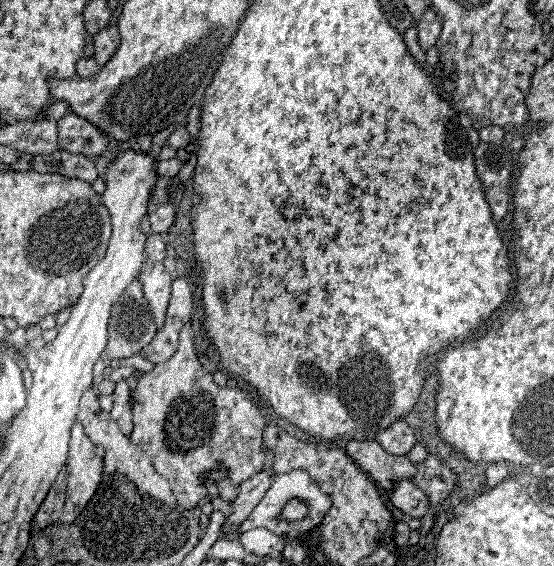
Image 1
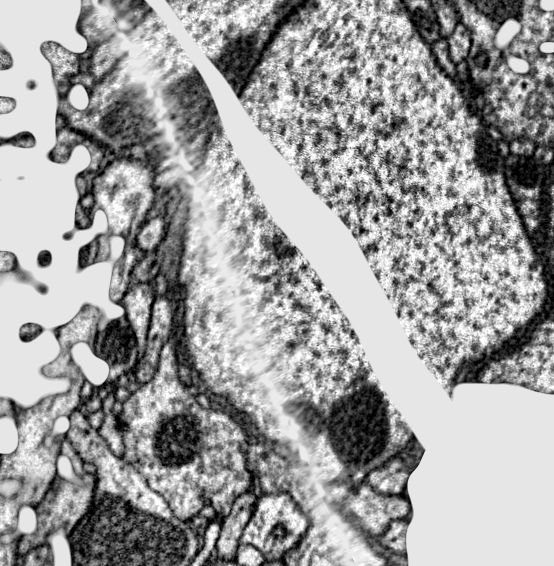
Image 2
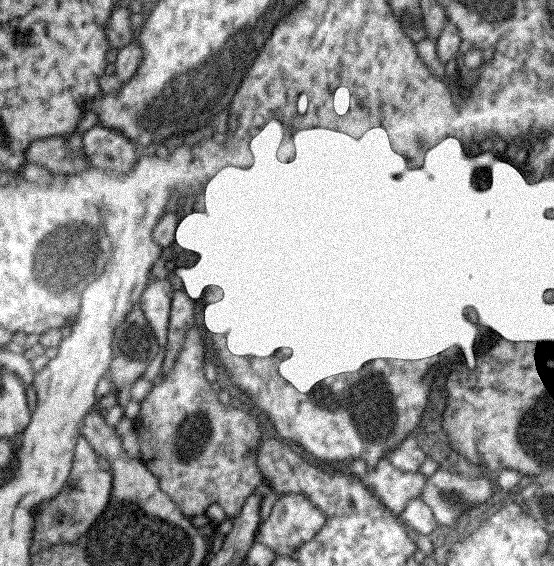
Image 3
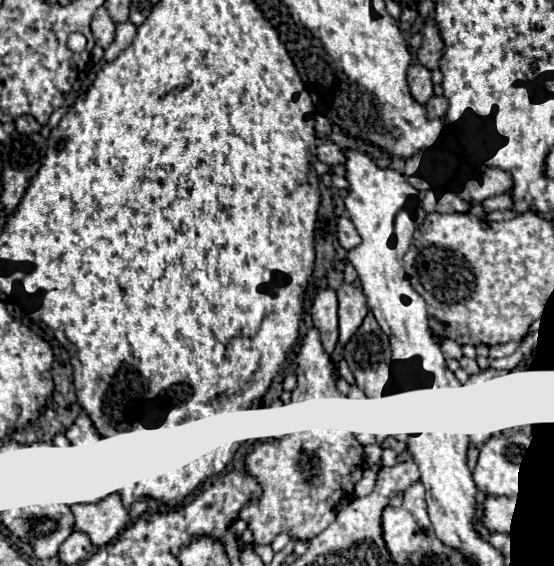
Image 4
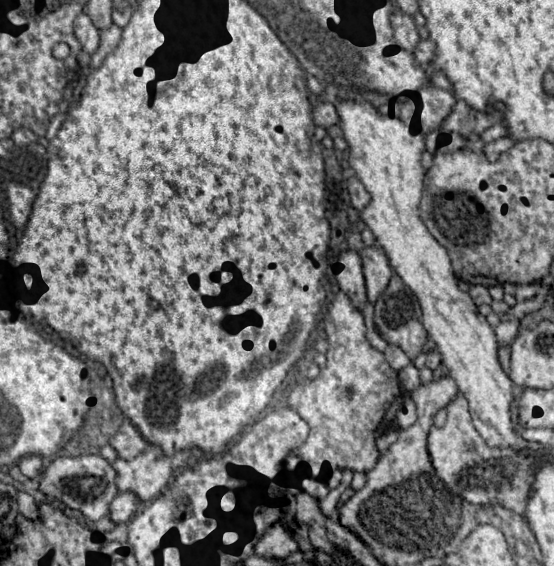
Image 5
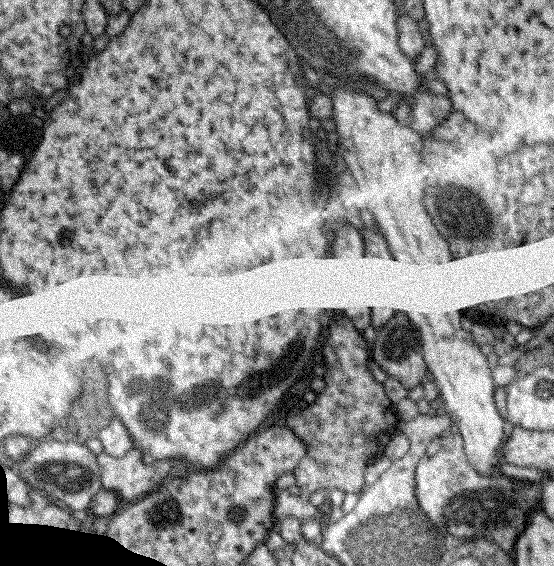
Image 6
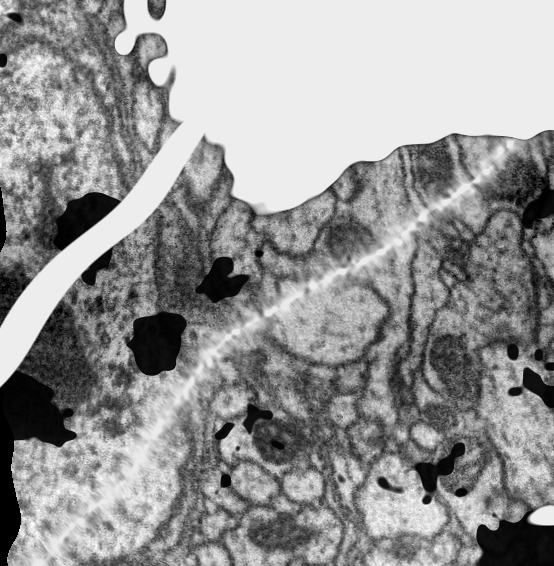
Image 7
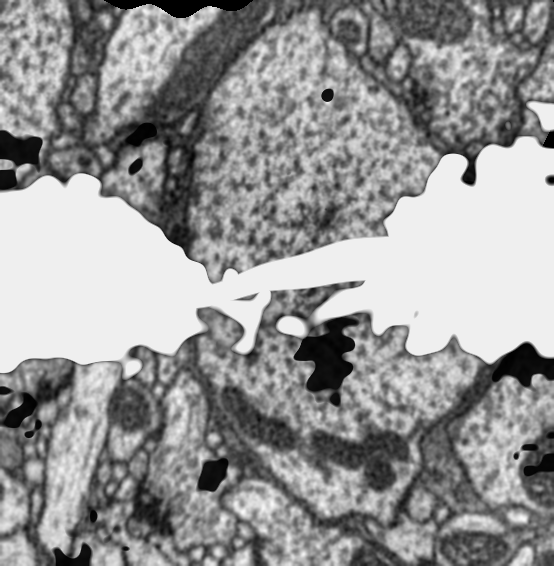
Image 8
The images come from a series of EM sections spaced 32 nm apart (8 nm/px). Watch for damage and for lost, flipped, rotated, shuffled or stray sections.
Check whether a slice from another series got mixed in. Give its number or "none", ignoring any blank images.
7

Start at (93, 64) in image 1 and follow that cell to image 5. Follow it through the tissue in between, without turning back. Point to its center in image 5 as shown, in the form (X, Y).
(426, 50)

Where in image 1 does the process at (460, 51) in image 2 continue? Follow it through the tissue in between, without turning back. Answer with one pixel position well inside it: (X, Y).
(428, 29)

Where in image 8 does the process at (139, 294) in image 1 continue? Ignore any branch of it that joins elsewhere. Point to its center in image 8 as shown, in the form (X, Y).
(133, 417)

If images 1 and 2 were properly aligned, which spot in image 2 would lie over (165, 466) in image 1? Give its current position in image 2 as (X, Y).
(159, 482)

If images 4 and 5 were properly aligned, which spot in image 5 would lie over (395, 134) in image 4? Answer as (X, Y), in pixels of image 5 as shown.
(388, 83)

